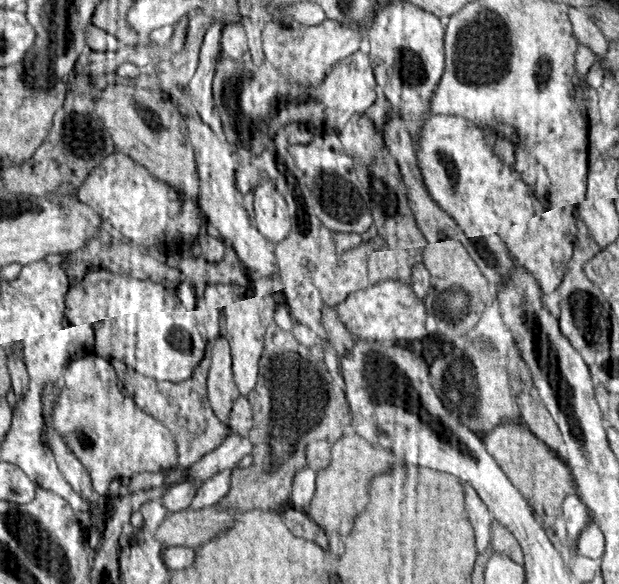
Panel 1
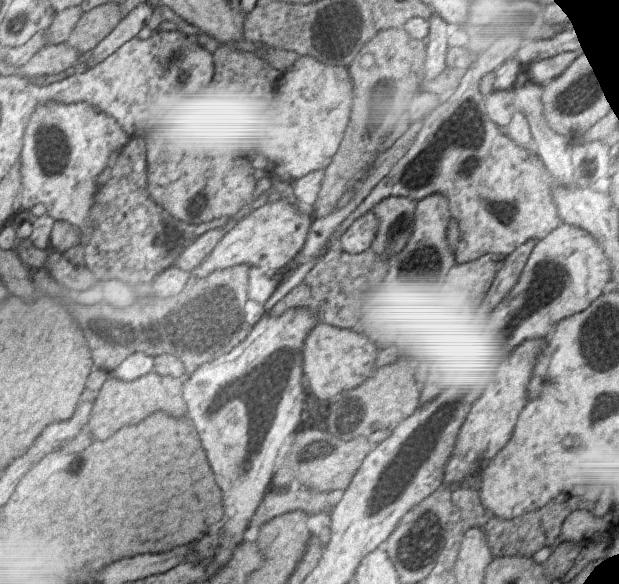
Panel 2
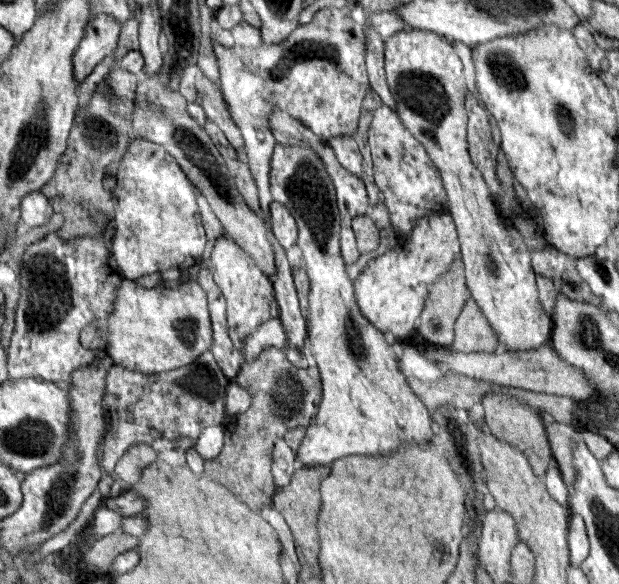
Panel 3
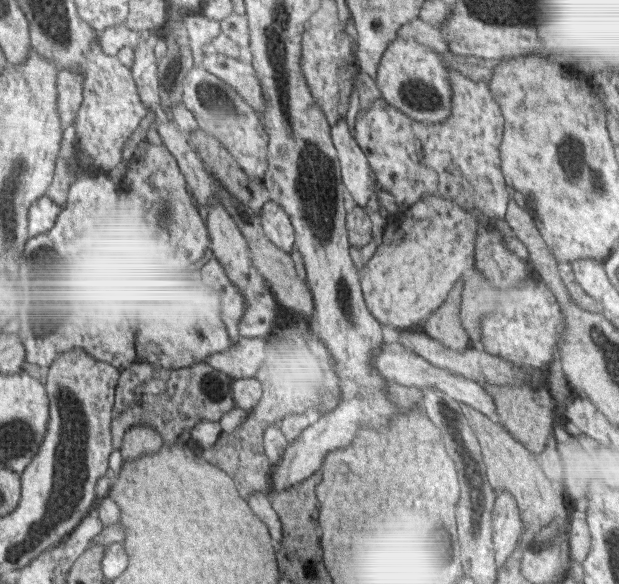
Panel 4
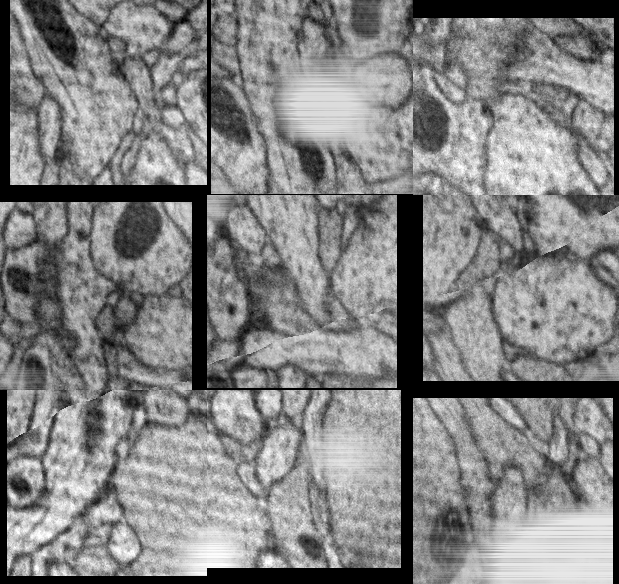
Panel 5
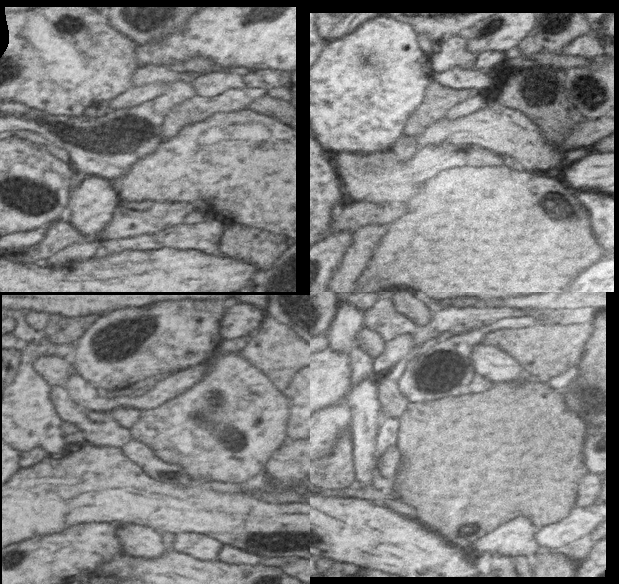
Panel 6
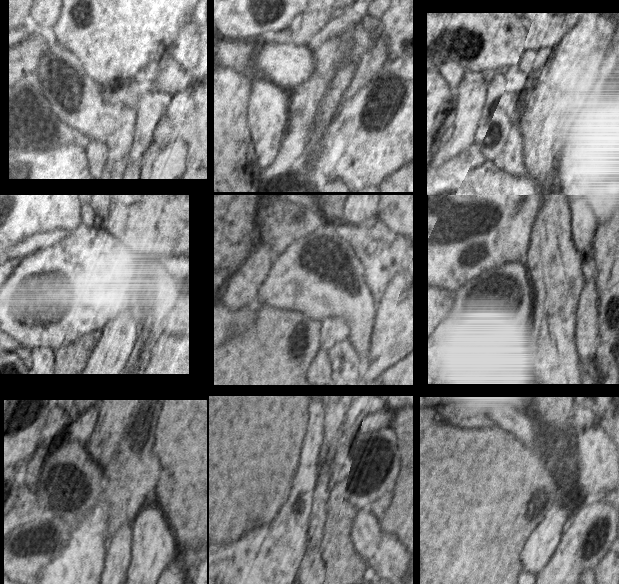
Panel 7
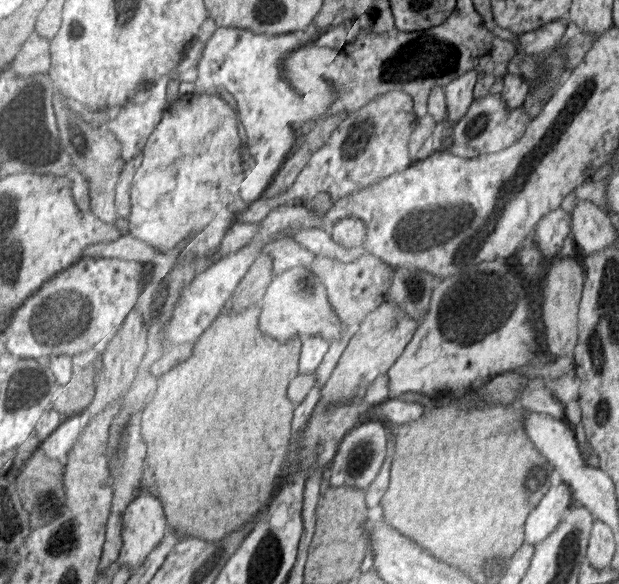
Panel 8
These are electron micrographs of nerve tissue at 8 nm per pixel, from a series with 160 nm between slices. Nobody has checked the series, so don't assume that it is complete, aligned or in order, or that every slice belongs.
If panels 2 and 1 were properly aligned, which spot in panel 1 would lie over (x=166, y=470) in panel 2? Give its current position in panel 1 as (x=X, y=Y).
(x=403, y=504)

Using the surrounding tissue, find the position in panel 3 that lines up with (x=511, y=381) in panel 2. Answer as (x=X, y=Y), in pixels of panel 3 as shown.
(x=489, y=164)

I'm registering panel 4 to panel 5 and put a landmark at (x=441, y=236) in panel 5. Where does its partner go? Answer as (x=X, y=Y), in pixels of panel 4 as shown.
(x=444, y=240)

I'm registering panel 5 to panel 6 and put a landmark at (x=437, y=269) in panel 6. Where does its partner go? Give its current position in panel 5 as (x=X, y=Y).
(x=364, y=396)

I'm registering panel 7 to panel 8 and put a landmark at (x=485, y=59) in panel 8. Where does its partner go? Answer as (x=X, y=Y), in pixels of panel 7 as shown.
(x=512, y=45)

